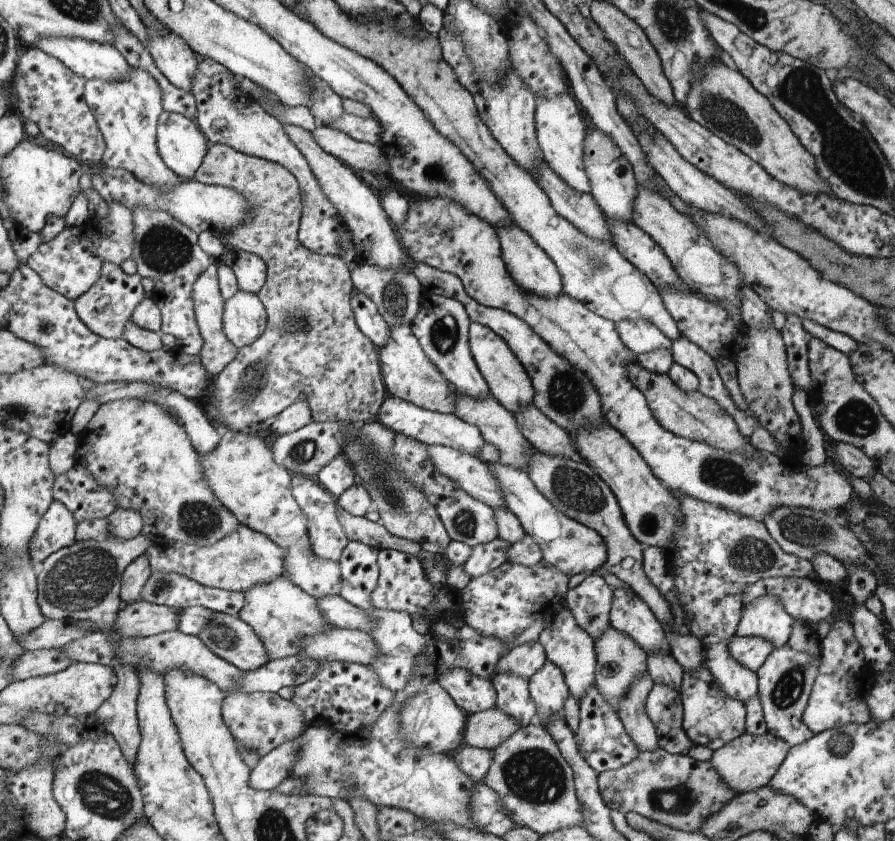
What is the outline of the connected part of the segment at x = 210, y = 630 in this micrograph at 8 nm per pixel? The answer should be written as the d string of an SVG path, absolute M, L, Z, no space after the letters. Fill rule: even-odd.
M216 613L197 636L211 652L240 670L257 670L270 662L258 634L238 615Z

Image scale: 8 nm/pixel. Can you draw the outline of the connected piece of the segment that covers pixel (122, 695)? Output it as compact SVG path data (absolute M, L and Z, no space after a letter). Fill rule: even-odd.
M118 660L112 662L116 668L114 668L115 676L117 677L117 684L114 688L114 692L110 698L108 698L96 712L94 716L98 718L98 722L106 728L106 732L112 734L120 748L122 748L122 753L124 758L135 766L136 754L138 753L138 748L141 742L141 733L139 730L139 723L137 720L137 702L138 694L140 694L140 678L135 669L128 666L128 664L122 664Z

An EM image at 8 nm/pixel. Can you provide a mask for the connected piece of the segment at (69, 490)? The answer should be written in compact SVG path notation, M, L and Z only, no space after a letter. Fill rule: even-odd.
M76 464L66 474L55 478L54 501L60 501L74 516L76 523L108 517L116 508L116 498L100 486L92 474Z

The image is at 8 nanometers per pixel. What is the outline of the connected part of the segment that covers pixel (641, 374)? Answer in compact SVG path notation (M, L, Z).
M636 360L628 364L628 377L644 397L651 408L651 414L656 421L666 430L676 436L686 438L692 441L706 442L715 448L726 450L726 452L746 452L752 450L749 438L744 438L733 419L708 396L694 392L684 392L678 388L669 378L668 374L656 374L646 368L642 368Z

